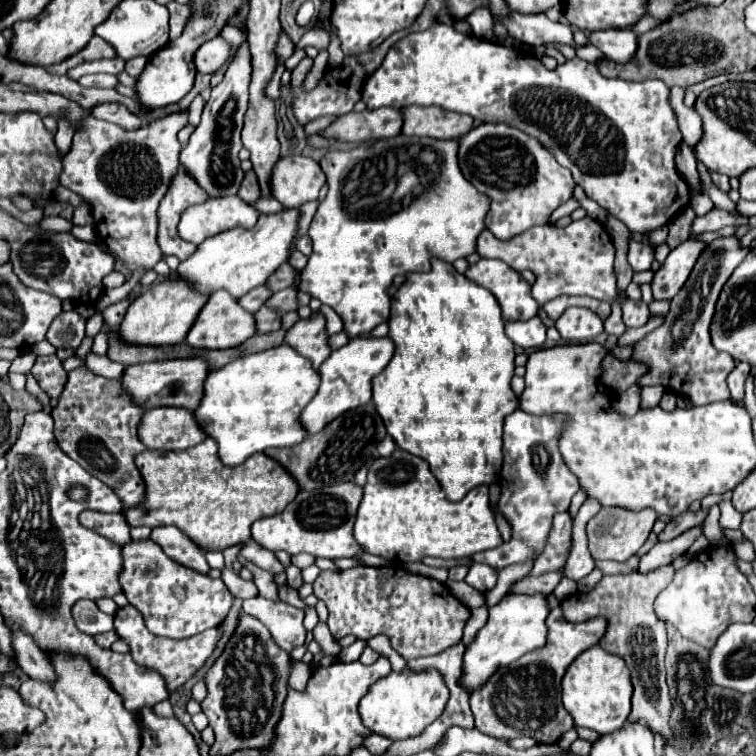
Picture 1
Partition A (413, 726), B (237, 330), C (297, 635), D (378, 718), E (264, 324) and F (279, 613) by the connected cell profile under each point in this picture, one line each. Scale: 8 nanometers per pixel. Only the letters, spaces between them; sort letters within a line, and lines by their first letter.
A D
B
C F
E

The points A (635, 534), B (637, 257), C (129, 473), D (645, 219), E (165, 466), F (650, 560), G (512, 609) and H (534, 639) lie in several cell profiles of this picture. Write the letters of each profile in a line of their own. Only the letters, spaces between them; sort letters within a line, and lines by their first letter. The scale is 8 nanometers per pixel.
A
B
C
D
E
F
G H

